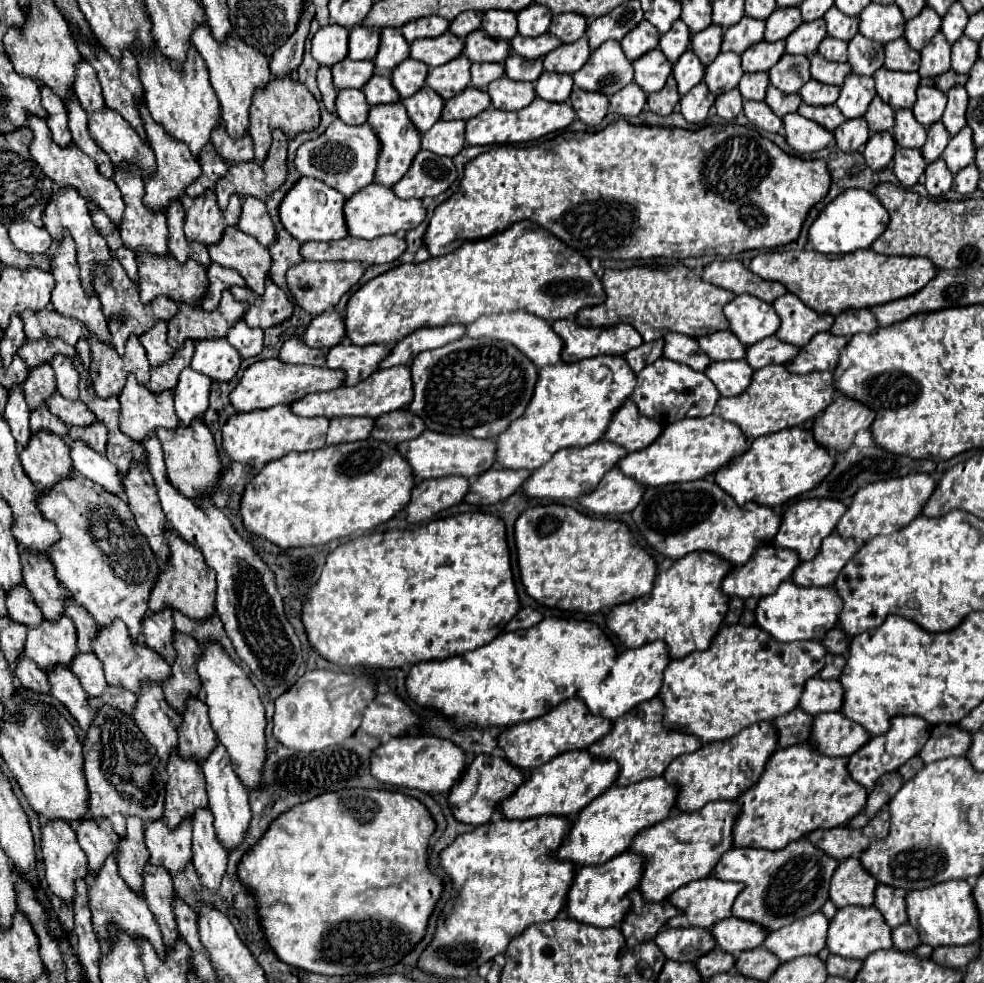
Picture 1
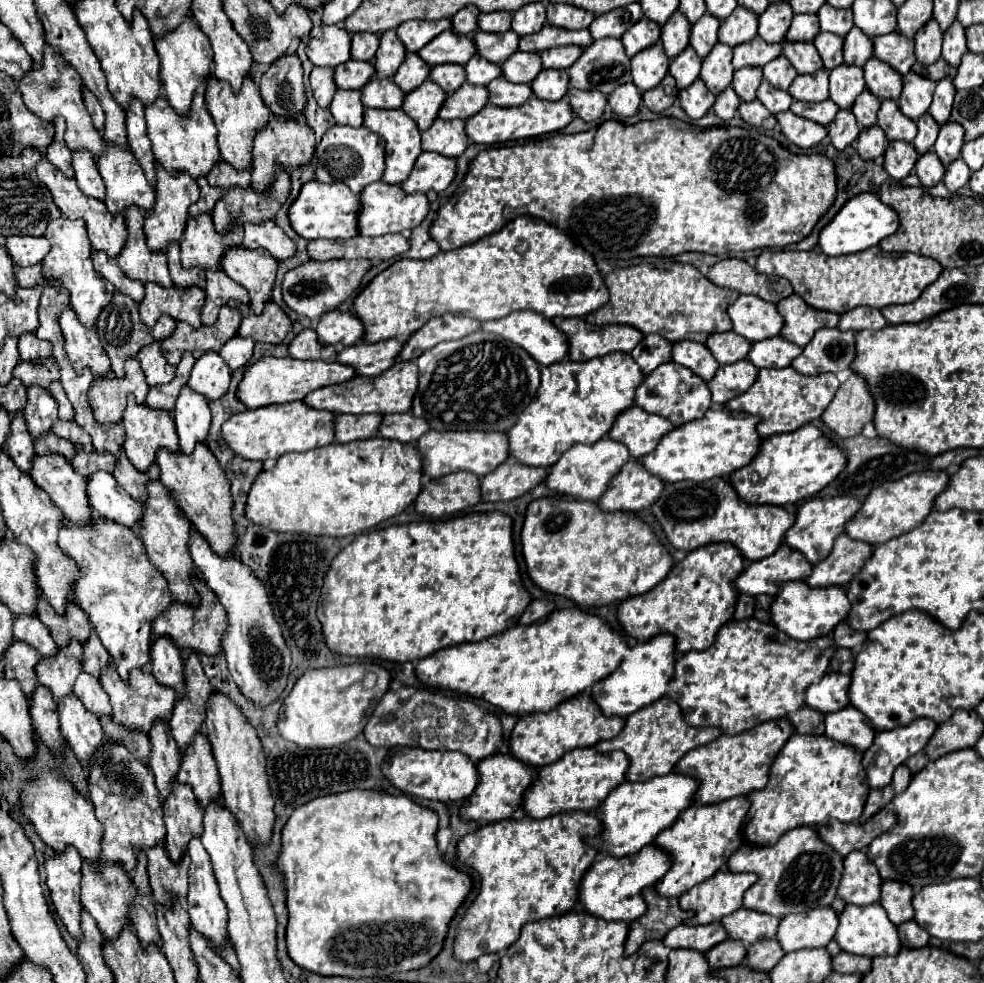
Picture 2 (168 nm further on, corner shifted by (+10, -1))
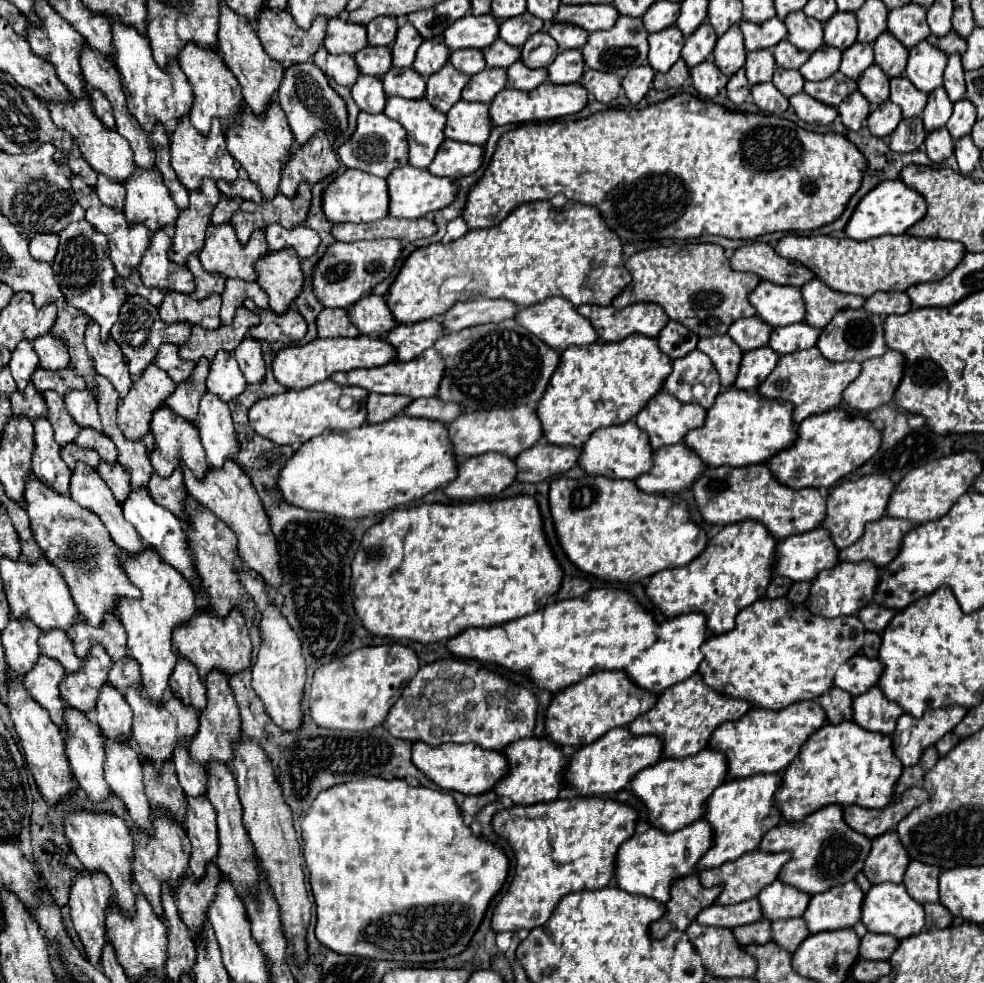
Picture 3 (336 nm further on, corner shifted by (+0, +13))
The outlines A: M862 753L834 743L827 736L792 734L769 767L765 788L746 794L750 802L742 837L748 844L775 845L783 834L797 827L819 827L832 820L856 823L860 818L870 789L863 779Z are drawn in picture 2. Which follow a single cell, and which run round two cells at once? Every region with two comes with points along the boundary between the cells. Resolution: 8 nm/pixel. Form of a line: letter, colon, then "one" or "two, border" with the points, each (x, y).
A: one

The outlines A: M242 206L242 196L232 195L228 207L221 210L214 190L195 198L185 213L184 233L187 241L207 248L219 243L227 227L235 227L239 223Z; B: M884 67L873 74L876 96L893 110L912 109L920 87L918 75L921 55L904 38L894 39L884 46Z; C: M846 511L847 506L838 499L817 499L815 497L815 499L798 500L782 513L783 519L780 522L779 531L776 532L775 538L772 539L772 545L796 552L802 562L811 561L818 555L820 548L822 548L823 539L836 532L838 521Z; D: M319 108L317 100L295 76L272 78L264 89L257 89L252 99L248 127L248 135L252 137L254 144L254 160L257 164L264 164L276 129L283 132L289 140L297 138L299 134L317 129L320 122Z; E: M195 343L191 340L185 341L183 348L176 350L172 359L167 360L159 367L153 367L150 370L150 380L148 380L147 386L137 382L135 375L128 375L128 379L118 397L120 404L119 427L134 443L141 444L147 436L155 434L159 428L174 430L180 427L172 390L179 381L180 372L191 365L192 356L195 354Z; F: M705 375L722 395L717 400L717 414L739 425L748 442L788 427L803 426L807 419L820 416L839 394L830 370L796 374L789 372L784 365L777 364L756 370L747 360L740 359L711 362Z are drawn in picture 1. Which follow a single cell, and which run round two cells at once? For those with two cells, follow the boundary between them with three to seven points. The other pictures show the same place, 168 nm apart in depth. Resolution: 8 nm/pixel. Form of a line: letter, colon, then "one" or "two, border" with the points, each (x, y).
A: one
B: two, border (884, 67), (892, 70), (917, 72)
C: one
D: one
E: two, border (146, 387), (157, 393), (162, 390), (171, 390)
F: two, border (755, 369), (750, 383), (739, 394), (722, 396)

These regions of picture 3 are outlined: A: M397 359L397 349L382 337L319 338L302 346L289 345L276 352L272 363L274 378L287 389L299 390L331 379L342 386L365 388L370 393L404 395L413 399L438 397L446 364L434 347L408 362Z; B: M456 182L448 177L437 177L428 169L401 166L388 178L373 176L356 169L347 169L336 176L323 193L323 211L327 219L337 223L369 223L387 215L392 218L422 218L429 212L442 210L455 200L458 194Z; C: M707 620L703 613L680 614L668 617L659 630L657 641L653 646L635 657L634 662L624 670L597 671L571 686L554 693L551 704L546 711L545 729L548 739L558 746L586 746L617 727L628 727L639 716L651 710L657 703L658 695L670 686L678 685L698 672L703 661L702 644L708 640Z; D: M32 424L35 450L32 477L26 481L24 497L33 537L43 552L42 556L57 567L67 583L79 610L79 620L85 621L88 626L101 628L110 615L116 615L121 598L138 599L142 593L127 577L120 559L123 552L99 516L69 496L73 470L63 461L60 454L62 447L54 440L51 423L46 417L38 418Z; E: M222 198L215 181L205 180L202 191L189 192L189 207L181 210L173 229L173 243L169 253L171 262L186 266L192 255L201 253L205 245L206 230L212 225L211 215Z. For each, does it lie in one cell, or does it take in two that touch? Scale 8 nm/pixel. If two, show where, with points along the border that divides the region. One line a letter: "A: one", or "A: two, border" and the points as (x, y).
A: two, border (396, 360), (374, 367), (338, 371), (333, 373), (330, 378)
B: two, border (386, 179), (389, 196), (389, 214)
C: two, border (623, 671), (636, 685), (657, 695)
D: two, border (32, 477), (38, 478), (57, 493), (68, 495)
E: one

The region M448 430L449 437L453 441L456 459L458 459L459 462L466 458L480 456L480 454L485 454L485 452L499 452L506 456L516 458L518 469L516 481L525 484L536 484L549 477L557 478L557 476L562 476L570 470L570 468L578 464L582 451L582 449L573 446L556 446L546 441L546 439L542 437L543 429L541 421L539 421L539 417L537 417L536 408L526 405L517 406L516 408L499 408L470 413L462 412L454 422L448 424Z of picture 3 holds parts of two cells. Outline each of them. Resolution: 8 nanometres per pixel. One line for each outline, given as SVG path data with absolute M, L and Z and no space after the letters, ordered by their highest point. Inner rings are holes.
M521 405L516 408L499 408L494 410L482 410L478 412L470 412L460 414L454 421L448 424L449 437L453 441L453 449L455 451L456 459L462 461L473 456L480 456L485 452L499 452L516 458L528 448L531 448L542 438L543 429L539 417L537 417L536 408Z
M544 437L534 446L516 457L516 481L536 484L549 477L562 476L578 464L582 449L573 446L556 446Z

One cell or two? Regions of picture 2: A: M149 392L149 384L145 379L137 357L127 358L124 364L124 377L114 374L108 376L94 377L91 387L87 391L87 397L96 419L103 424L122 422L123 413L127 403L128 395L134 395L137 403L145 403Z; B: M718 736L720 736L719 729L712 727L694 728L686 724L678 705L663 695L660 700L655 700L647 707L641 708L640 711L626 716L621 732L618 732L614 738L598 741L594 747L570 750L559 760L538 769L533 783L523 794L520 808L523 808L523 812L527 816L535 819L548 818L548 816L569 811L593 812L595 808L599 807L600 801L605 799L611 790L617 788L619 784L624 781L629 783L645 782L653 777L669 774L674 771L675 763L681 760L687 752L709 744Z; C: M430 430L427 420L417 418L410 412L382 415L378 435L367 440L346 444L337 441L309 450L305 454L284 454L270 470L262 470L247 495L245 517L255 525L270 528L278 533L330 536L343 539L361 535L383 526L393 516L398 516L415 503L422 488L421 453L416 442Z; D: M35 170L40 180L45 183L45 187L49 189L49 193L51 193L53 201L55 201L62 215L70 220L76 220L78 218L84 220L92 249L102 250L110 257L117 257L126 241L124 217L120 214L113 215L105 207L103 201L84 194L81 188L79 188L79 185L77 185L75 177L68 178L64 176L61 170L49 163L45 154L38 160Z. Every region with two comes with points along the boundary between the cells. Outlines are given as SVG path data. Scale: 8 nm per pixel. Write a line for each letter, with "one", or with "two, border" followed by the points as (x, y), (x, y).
A: one
B: two, border (594, 747), (600, 754), (620, 750), (625, 755), (627, 767), (624, 777), (626, 780)
C: two, border (378, 434), (380, 437), (387, 439), (397, 439), (414, 444)
D: one

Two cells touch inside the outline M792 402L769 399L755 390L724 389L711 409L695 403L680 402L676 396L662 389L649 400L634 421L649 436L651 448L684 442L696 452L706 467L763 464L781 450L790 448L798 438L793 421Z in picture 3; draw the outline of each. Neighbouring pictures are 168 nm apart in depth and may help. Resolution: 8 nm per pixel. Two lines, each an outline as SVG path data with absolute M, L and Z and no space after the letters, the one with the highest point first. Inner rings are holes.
M724 389L708 409L705 424L691 430L684 444L696 452L706 467L763 464L781 450L790 448L798 438L798 429L793 421L792 402L769 399L755 390Z
M662 389L634 421L648 434L651 448L658 450L662 446L684 442L687 433L703 427L707 412L704 406L680 402Z

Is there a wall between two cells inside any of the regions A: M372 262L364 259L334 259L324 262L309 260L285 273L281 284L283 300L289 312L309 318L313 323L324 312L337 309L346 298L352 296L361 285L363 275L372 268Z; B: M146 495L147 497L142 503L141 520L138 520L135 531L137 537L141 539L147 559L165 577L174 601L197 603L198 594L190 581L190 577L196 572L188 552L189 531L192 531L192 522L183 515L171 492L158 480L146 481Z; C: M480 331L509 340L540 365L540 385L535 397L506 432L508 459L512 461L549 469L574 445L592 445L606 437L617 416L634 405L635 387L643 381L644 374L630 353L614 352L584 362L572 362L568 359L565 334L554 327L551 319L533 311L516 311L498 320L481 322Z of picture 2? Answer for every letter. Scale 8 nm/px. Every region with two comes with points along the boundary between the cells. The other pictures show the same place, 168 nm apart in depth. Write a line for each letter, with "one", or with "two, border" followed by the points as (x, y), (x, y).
A: one
B: one
C: two, border (567, 357), (565, 356), (549, 365), (540, 365)

